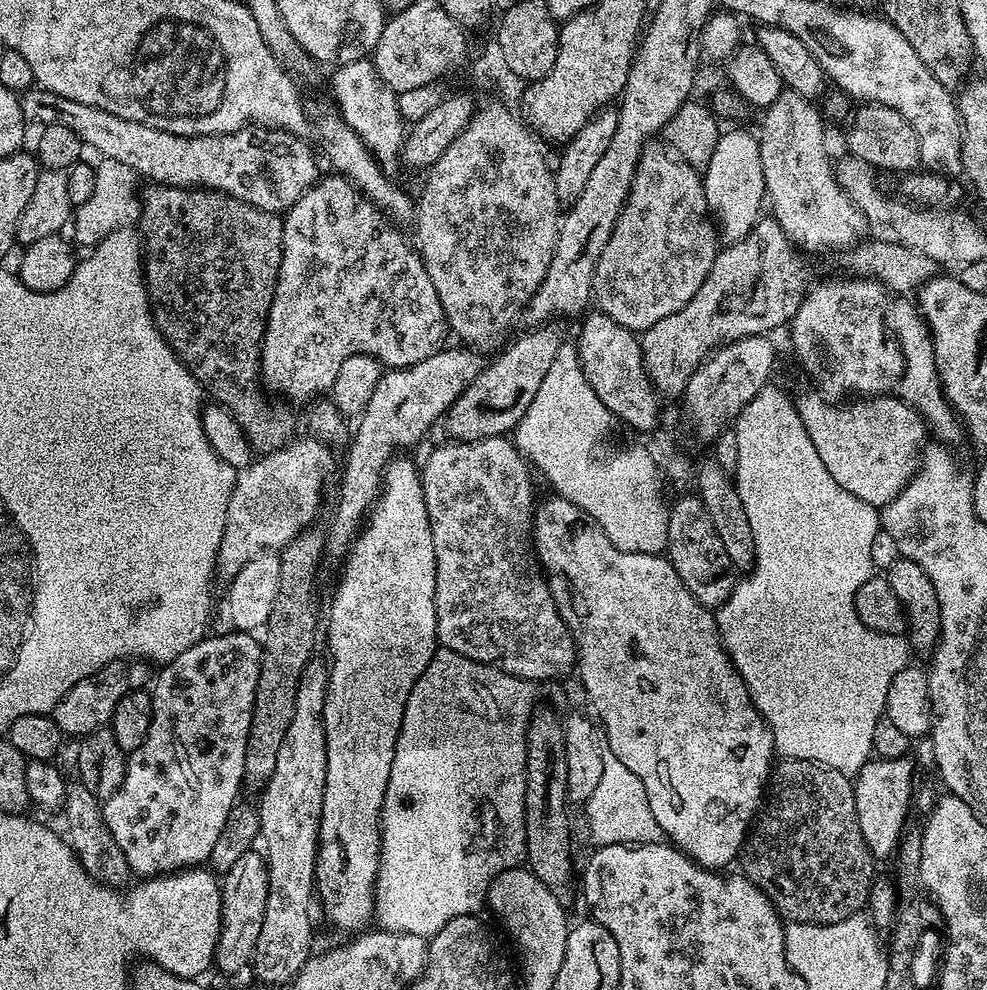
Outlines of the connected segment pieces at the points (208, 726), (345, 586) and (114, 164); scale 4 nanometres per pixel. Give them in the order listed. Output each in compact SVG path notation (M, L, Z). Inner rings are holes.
M228 630L225 636L211 636L209 635L207 638L199 640L194 646L190 646L190 650L186 650L169 664L163 665L159 669L160 673L157 676L155 673L154 683L150 688L152 701L154 702L154 718L150 722L150 734L146 738L146 742L142 742L142 746L138 746L138 750L134 750L127 757L128 769L120 789L110 799L103 801L102 804L104 821L110 830L110 834L114 834L114 842L118 842L126 862L131 866L133 873L140 878L162 876L203 865L212 855L214 842L218 842L218 838L224 832L228 816L237 807L236 795L242 792L248 739L252 730L252 715L256 706L262 644L250 632Z
M404 460L385 467L382 487L376 503L367 513L364 526L360 537L353 544L351 541L344 581L328 608L327 659L330 667L328 693L324 699L326 786L320 815L320 846L316 854L319 903L320 900L324 903L325 914L347 934L367 929L374 920L376 875L380 869L380 810L392 773L396 739L406 719L404 704L438 648L436 555L424 492L420 489L415 467L412 469Z
M102 158L99 163L95 165L94 192L89 201L79 205L73 213L72 230L75 230L75 232L72 236L79 247L96 247L110 233L135 227L139 223L142 211L140 185L138 186L140 177L136 171L132 167L123 165L122 162L114 159Z

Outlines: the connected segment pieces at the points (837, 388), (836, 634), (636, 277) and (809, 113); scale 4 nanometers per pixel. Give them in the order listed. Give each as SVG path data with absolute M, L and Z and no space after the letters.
M847 278L824 280L807 289L804 301L792 315L792 352L815 387L833 402L845 398L871 398L895 389L904 372L904 355L890 335L886 323L886 289L876 280Z
M769 382L765 384L762 390L758 390L758 394L754 394L754 398L750 398L750 402L743 410L741 410L739 416L736 417L734 421L734 431L736 434L738 442L738 460L737 468L734 473L734 483L736 486L736 493L738 498L742 502L742 506L746 512L746 522L750 524L750 534L754 540L754 550L752 551L752 559L754 561L750 571L747 573L748 576L745 580L737 579L732 585L732 593L730 598L726 598L726 602L720 605L719 608L715 609L714 615L716 617L716 630L720 635L720 644L724 647L724 652L727 654L728 659L732 661L733 666L736 668L736 673L740 676L741 682L744 684L745 690L748 691L748 696L752 699L753 706L759 710L760 715L764 718L764 723L768 725L768 729L772 732L772 742L775 751L785 759L791 760L804 760L813 761L815 764L825 765L827 768L838 770L843 776L852 778L855 777L856 773L865 765L869 758L871 757L874 728L877 726L877 722L881 720L883 714L885 713L885 702L887 696L888 686L892 678L894 678L897 672L906 667L909 663L908 656L910 657L910 646L905 639L901 637L895 637L892 635L884 635L881 632L876 632L870 630L861 620L858 618L856 611L851 611L844 604L832 604L832 595L834 596L848 596L851 597L862 586L862 582L866 582L874 574L874 568L872 568L872 547L876 544L876 535L881 535L882 532L882 516L878 509L873 506L873 504L867 504L862 502L862 498L854 498L854 494L850 494L850 490L842 490L842 486L838 486L838 482L834 482L834 478L830 478L830 470L826 470L826 466L822 466L822 458L818 458L818 450L814 450L814 442L810 442L810 434L806 434L806 426L802 426L802 418L798 414L795 403L790 399L788 401L788 396L780 388L775 388L775 383Z
M645 147L644 151L640 154L640 161L636 167L632 189L628 191L628 197L622 206L618 222L614 226L614 230L598 258L596 269L594 270L594 278L592 279L592 294L594 304L596 304L595 307L611 318L615 324L620 324L623 328L629 330L649 328L654 326L654 322L662 322L662 318L666 318L666 314L674 314L678 310L682 310L682 306L686 306L686 302L690 302L690 298L694 298L694 294L698 294L698 286L702 286L706 274L710 274L710 266L714 262L718 251L718 243L716 244L718 232L714 227L713 221L708 217L710 211L706 194L704 193L704 181L701 173L697 169L691 168L689 164L681 162L671 151L665 150L663 147L661 147L662 149L652 147Z
M787 90L781 91L778 98L774 98L774 102L769 108L763 109L762 116L764 116L764 121L760 124L760 132L758 131L758 139L760 143L761 150L761 162L762 162L762 174L765 178L765 193L767 203L772 203L771 215L777 220L782 226L782 230L785 235L788 236L789 241L797 249L803 250L805 253L808 252L832 252L835 248L844 248L843 250L848 250L853 247L865 235L866 225L864 223L864 215L855 208L852 204L852 199L842 191L840 184L836 181L836 175L834 173L833 161L828 161L828 148L824 145L824 124L820 121L820 116L822 117L822 112L819 107L816 107L813 101L808 100L805 96L799 96L796 92L789 92Z

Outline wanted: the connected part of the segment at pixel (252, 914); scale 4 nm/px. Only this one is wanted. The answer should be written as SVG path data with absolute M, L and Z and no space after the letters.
M259 851L242 854L238 862L222 880L220 906L220 939L216 943L215 967L224 972L240 972L253 963L258 934L262 934L262 922L266 914L268 897L268 862Z

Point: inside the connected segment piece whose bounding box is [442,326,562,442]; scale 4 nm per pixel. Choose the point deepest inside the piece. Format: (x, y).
(491, 406)

